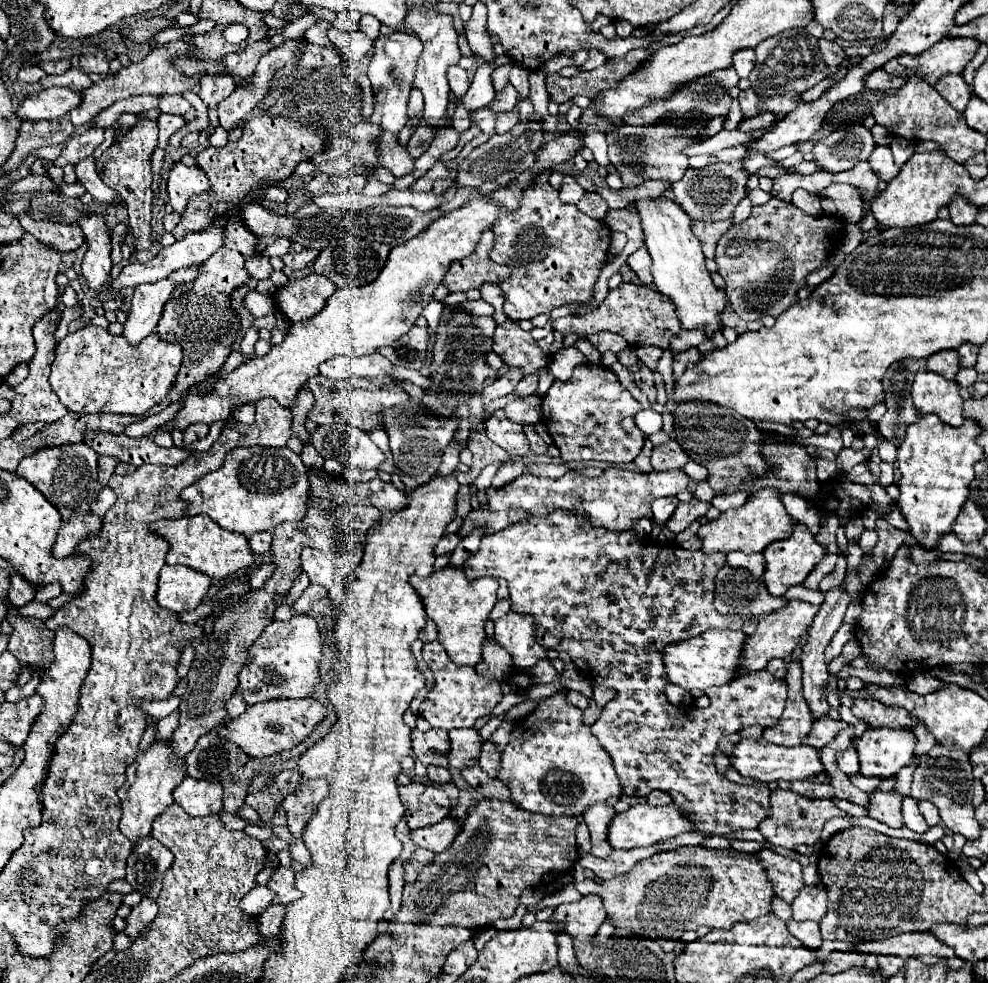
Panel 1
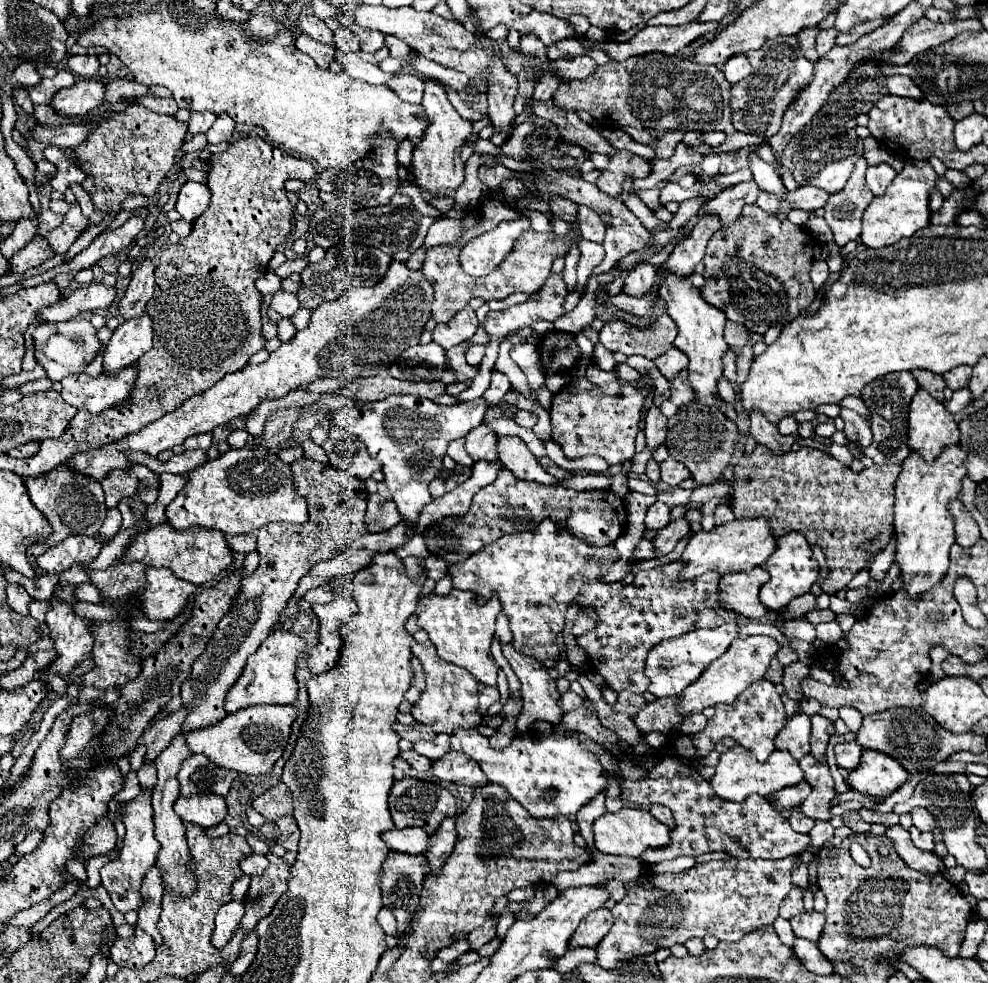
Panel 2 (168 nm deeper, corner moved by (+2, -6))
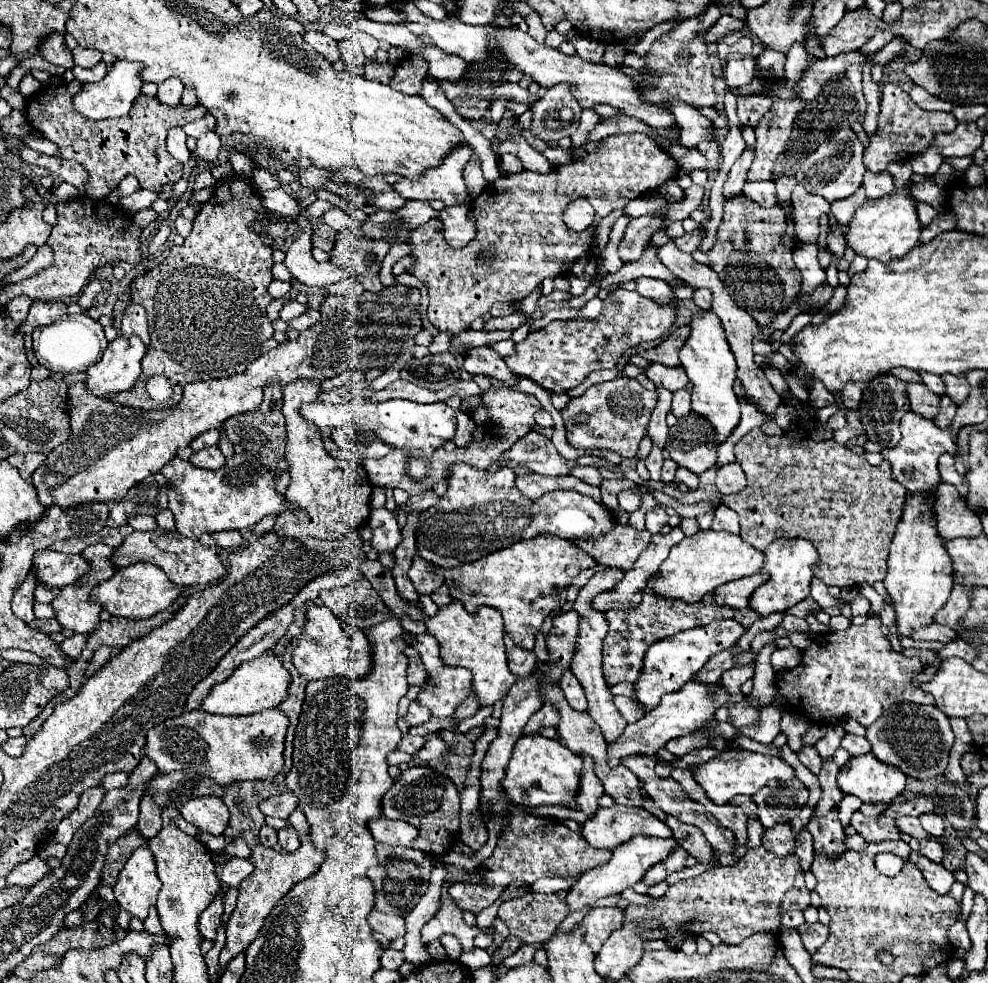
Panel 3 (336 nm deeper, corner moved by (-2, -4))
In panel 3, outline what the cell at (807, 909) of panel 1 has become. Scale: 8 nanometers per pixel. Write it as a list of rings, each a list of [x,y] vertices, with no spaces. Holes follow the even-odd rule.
[[[802,923],[798,927],[798,933],[802,937],[802,943],[806,947],[806,951],[812,955],[820,945],[824,945],[824,941],[828,939],[828,927],[822,923]]]

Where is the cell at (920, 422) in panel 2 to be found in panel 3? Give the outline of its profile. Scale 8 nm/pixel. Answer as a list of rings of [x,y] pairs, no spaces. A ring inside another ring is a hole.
[[[914,411],[906,413],[900,419],[900,431],[902,431],[902,441],[898,443],[898,447],[894,449],[882,449],[878,443],[867,441],[863,445],[865,452],[876,451],[884,455],[884,459],[892,465],[892,477],[896,481],[900,481],[908,491],[926,491],[932,489],[934,485],[938,485],[940,473],[938,473],[938,457],[948,453],[948,455],[956,455],[958,445],[956,439],[952,437],[952,427],[940,429],[934,419],[922,417]]]

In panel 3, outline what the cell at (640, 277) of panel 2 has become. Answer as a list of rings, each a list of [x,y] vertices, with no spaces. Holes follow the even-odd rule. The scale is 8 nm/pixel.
[[[640,277],[636,279],[636,291],[644,297],[652,297],[656,301],[670,301],[672,299],[672,291],[666,285],[666,281],[662,279],[650,279],[650,277]]]

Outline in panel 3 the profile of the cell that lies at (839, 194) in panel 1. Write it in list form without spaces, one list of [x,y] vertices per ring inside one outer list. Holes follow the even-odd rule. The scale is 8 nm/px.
[[[758,181],[758,183],[746,183],[742,193],[746,197],[750,197],[752,201],[764,205],[764,207],[772,207],[772,205],[780,205],[778,197],[776,197],[776,187],[772,181]]]

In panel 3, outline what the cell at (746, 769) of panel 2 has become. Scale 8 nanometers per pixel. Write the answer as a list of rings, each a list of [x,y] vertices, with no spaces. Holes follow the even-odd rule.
[[[728,749],[728,751],[720,753],[718,757],[698,765],[698,771],[694,773],[694,779],[698,781],[698,785],[706,791],[706,795],[714,803],[724,805],[734,795],[740,795],[740,793],[742,795],[754,795],[770,779],[780,779],[780,781],[794,779],[794,769],[784,759],[780,759],[780,757],[752,753],[752,751],[746,751],[746,749]]]

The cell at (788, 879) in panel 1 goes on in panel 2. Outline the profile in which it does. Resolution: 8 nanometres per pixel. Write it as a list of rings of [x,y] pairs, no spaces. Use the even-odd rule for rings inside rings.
[[[792,887],[792,891],[788,893],[788,897],[782,901],[780,905],[780,917],[782,919],[792,919],[796,915],[804,913],[804,905],[802,905],[802,891],[798,887]]]

